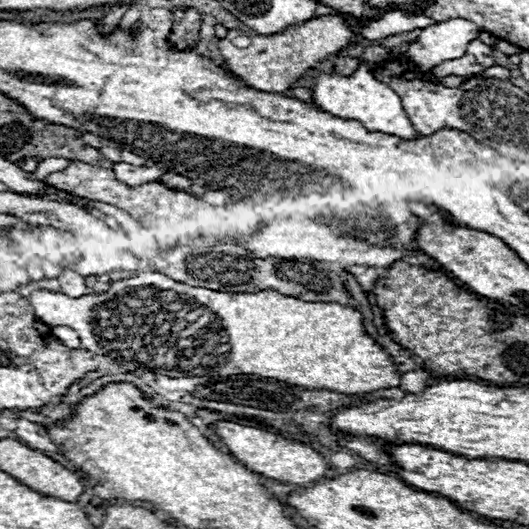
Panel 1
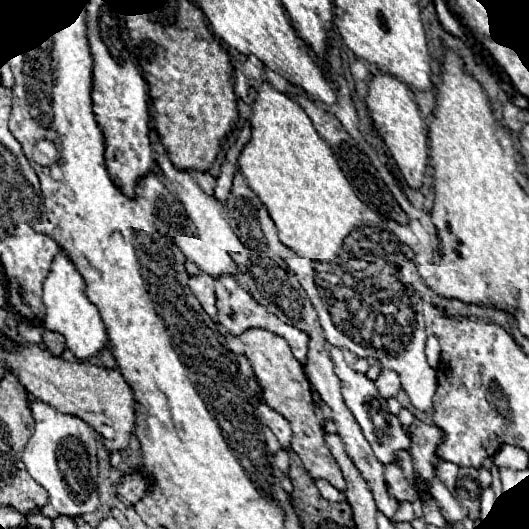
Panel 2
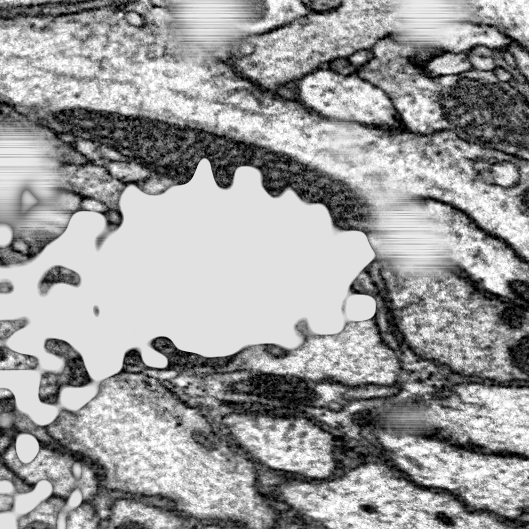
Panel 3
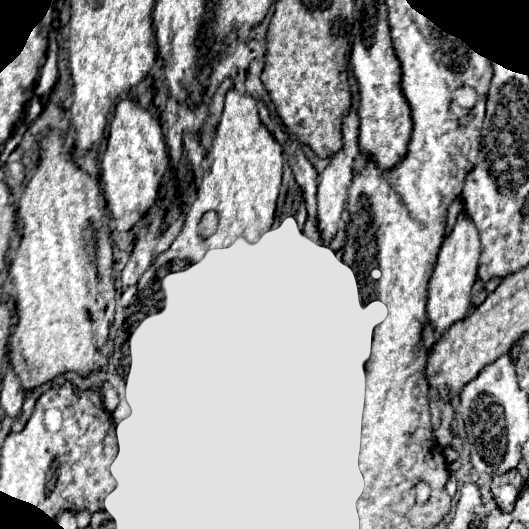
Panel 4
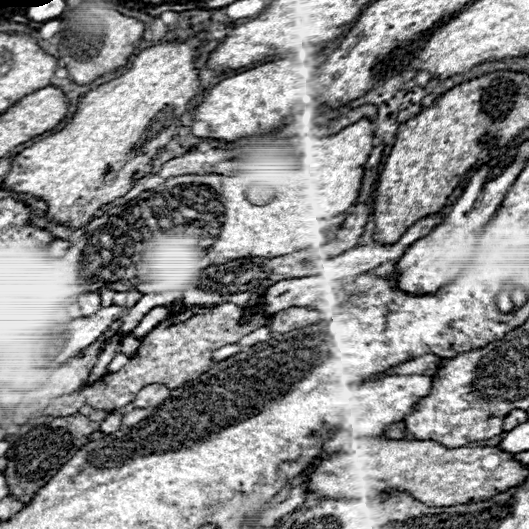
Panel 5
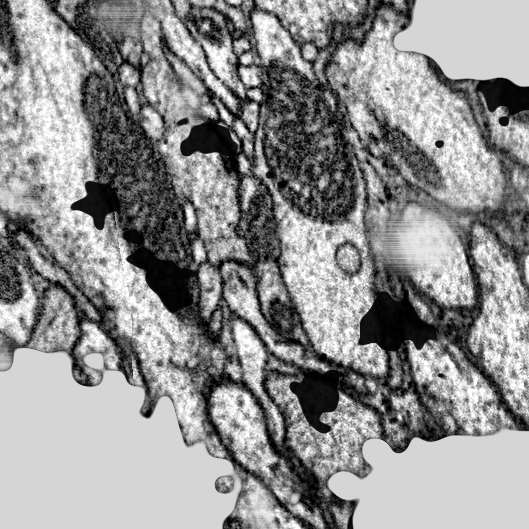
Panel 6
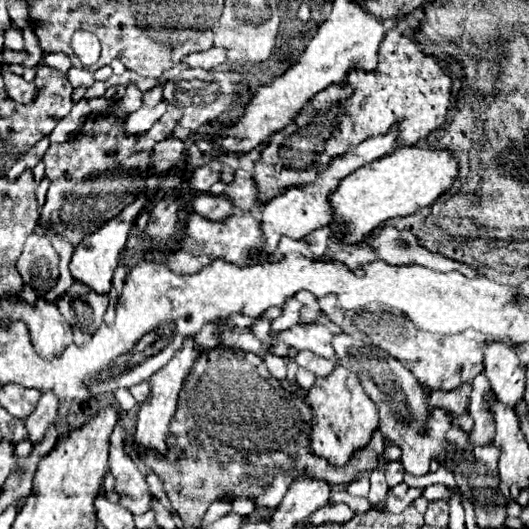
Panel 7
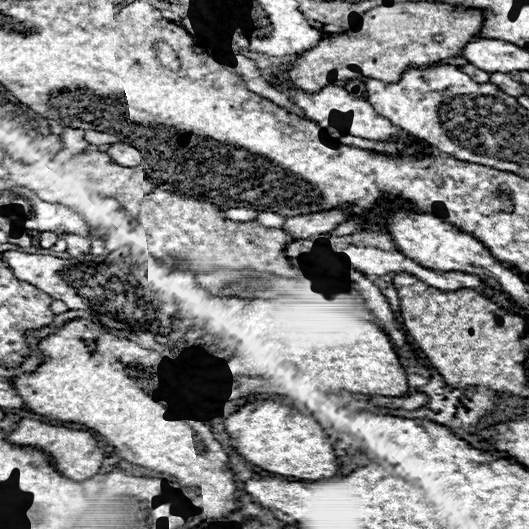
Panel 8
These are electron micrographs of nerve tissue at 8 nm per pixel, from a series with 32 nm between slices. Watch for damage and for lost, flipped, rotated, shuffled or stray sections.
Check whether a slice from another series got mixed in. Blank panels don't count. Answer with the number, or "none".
7

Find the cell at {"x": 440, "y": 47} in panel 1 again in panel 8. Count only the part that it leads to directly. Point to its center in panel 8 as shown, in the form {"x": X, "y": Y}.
{"x": 495, "y": 55}

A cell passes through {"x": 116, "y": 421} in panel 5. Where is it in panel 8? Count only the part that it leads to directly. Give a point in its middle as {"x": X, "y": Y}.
{"x": 73, "y": 140}

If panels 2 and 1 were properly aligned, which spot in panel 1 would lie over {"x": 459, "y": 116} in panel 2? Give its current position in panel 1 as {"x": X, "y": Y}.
{"x": 241, "y": 502}

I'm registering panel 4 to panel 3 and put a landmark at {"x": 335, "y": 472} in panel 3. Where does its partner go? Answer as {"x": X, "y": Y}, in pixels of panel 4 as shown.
{"x": 125, "y": 98}

